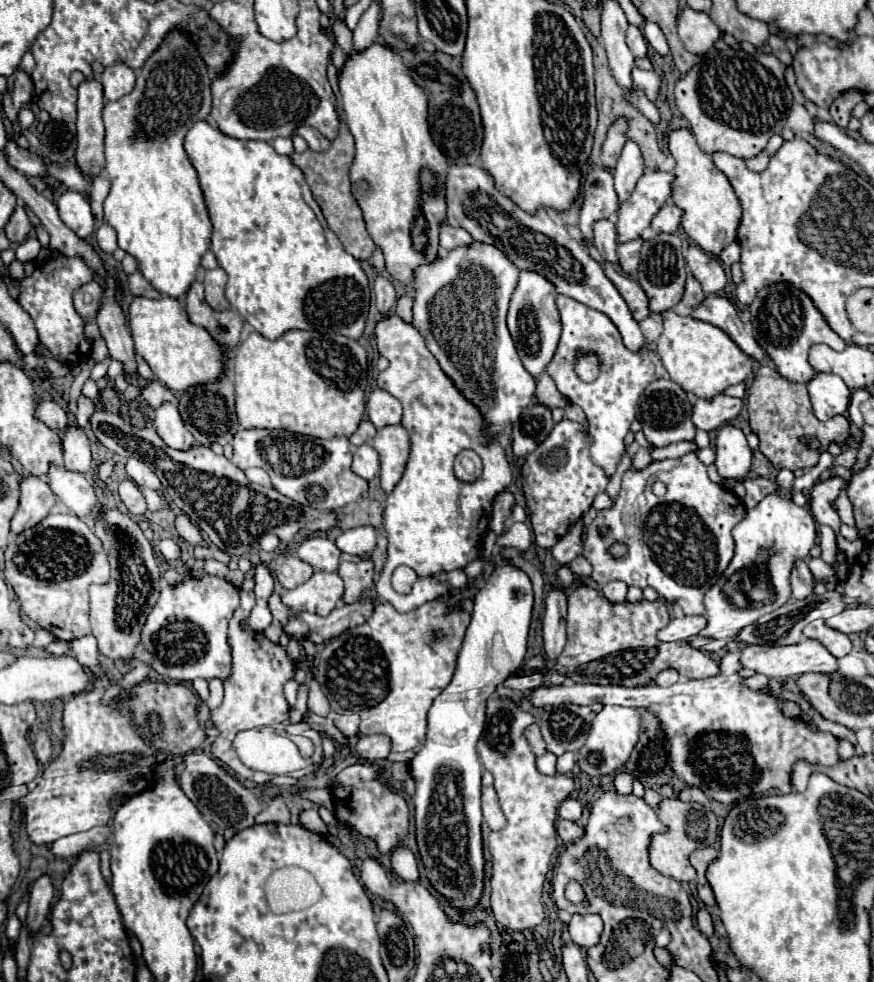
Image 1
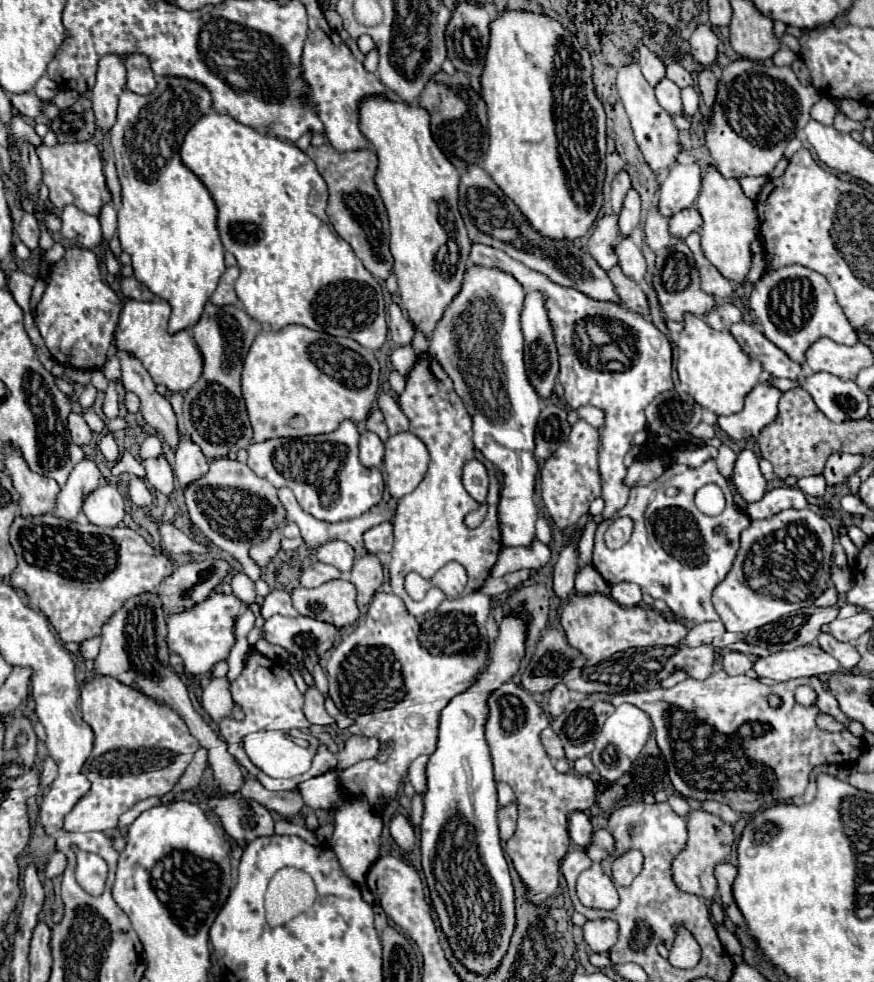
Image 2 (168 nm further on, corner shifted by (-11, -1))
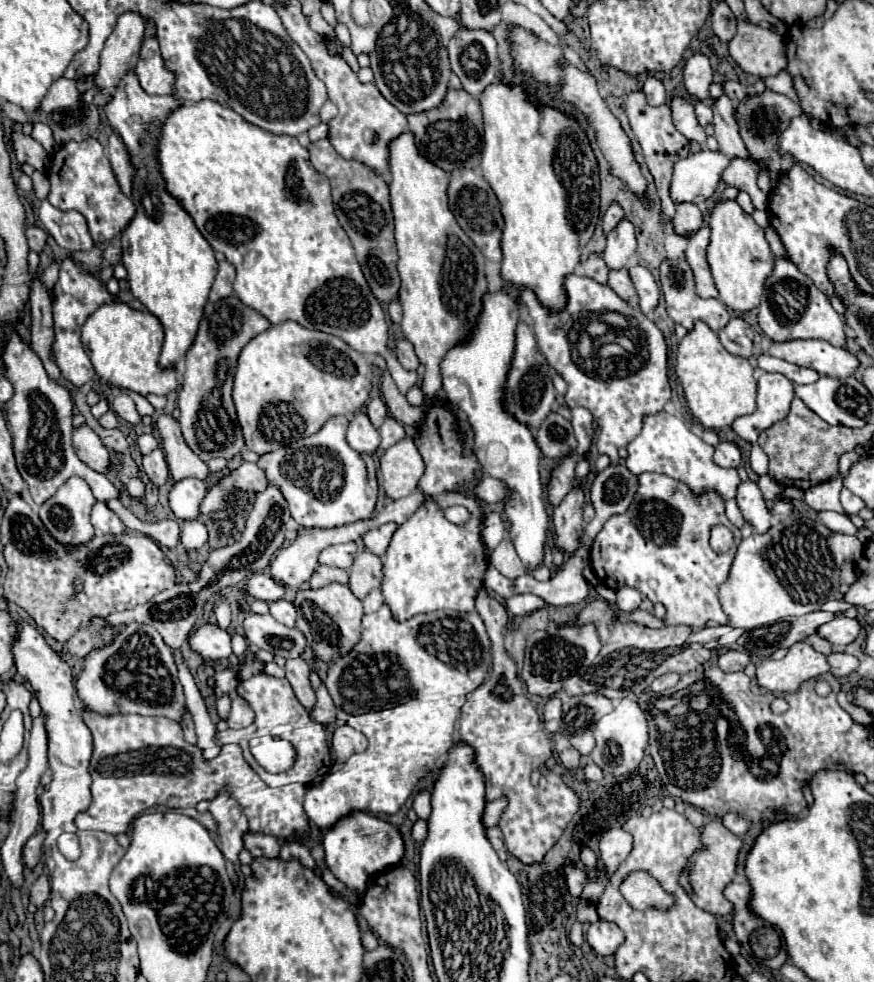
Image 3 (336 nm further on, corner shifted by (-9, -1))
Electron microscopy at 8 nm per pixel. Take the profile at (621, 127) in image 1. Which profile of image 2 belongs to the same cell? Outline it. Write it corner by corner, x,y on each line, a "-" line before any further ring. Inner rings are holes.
620,171
612,181
612,211
616,213
620,211
628,187
630,187
630,175
626,171

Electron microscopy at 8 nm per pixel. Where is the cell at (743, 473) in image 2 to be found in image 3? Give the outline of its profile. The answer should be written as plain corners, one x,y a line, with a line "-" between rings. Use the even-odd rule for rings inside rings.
744,481
738,487
738,495
736,495
738,507
744,515
744,521
752,525
754,533
766,533
772,527
772,515
766,509
766,503
762,499
762,493
758,489
758,485
754,481

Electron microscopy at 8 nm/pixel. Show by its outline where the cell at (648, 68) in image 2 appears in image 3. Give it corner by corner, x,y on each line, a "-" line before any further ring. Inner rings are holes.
648,77
646,81
644,81
644,95
646,95
646,101
650,103
650,105
662,105
664,101
666,101
666,89
664,89
664,85
656,79
656,77

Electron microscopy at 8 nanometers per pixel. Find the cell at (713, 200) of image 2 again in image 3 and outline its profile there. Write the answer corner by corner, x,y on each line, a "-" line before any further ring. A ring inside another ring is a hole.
736,201
714,205
714,209
710,211
708,225
712,227
708,263
712,269
716,289
720,293
720,301
738,313
756,309
760,305
764,281
774,269
774,255
770,251
768,241
764,239
764,229
758,223
754,223
752,215
742,211
742,207

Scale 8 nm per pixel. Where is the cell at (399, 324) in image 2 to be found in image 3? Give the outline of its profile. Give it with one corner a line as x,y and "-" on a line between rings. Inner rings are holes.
402,339
402,341
396,341
396,349
398,349
396,357
398,357
400,365
408,371
416,371
420,363
418,363
418,357
414,353
414,347
410,347
410,343
406,339

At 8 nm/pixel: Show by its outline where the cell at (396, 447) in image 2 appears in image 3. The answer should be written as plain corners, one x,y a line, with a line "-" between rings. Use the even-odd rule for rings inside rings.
404,437
394,447
386,449
380,459
380,473
386,495
390,499
402,499
416,491
424,469
426,465
422,455
410,437

